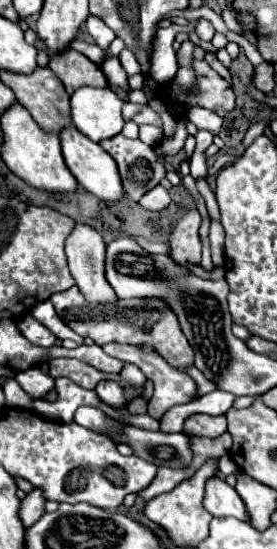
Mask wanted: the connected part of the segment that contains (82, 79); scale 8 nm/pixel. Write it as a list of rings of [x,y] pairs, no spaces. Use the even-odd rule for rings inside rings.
[[[62,50],[50,56],[50,70],[66,84],[66,92],[72,94],[80,86],[108,86],[102,70],[76,50]]]

